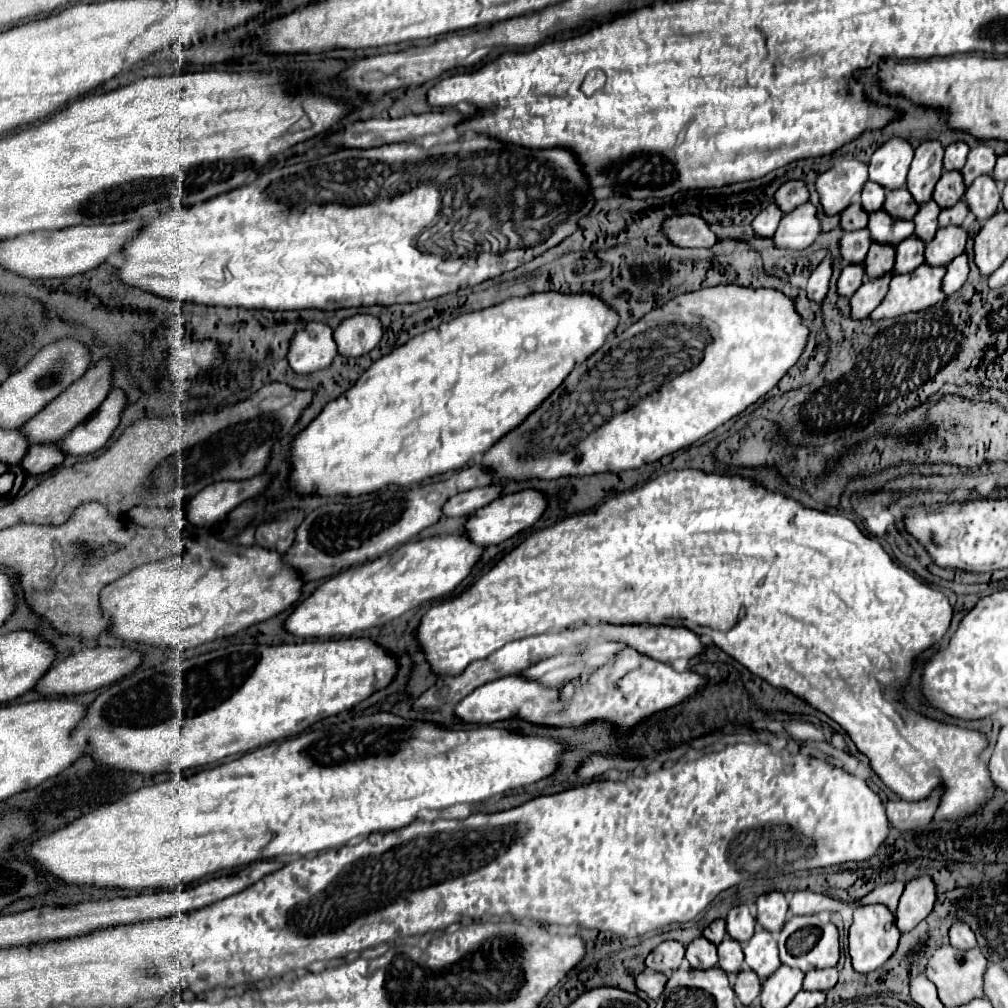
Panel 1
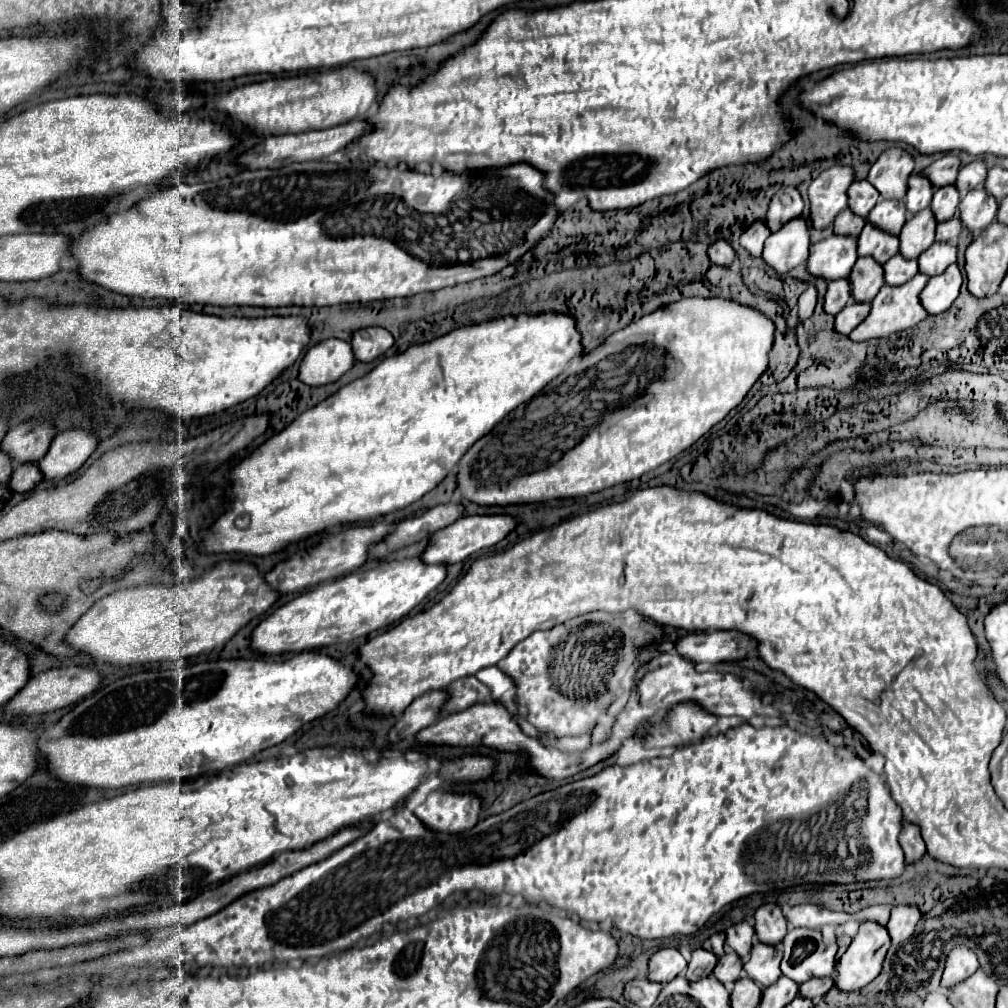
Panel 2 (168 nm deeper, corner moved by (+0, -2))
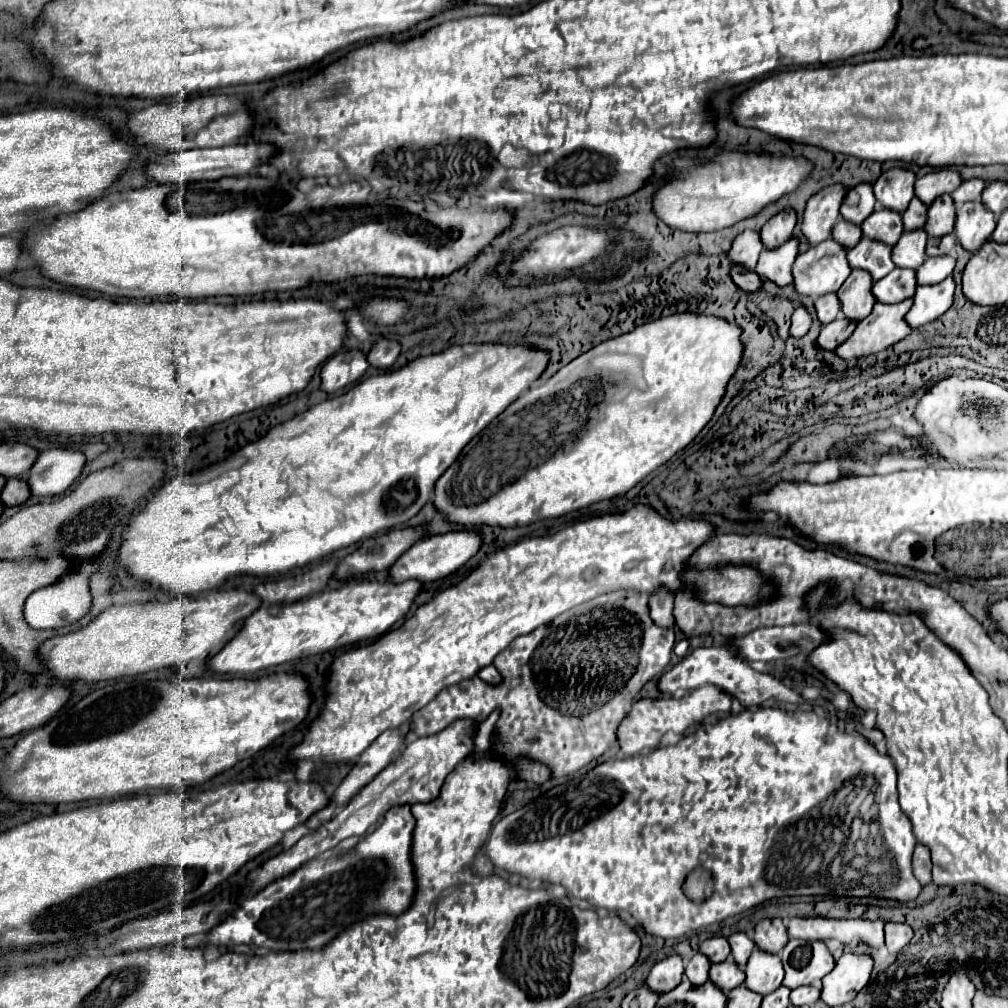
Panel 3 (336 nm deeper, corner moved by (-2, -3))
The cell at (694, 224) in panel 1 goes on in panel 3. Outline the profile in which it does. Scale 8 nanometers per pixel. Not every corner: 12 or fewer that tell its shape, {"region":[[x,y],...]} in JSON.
{"region":[[731,266],[733,282],[745,292],[761,286],[759,276],[743,266]]}

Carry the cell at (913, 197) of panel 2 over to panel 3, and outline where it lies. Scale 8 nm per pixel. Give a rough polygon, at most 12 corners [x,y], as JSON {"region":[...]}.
{"region":[[915,196],[903,212],[905,230],[923,228],[927,206]]}

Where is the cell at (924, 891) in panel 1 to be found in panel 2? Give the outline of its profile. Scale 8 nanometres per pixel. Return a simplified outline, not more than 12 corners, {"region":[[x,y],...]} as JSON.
{"region":[[893,907],[887,931],[891,945],[915,933],[917,907]]}

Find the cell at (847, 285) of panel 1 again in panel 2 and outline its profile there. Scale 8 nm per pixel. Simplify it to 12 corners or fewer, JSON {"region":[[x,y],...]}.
{"region":[[849,281],[827,285],[823,311],[837,315],[849,303]]}

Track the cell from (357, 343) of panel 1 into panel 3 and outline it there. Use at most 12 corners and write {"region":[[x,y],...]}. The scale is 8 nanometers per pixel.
{"region":[[381,338],[371,346],[367,362],[385,370],[395,362],[401,346]]}

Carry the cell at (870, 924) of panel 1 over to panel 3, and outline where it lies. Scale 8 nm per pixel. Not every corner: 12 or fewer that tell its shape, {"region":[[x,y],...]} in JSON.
{"region":[[843,954],[823,978],[821,1000],[851,1002],[867,986],[871,954]]}

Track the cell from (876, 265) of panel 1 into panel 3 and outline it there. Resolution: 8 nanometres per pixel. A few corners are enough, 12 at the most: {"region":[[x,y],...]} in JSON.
{"region":[[853,270],[837,296],[847,318],[863,320],[877,302],[873,278]]}

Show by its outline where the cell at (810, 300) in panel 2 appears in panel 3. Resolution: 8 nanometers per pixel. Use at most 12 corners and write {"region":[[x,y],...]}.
{"region":[[805,306],[793,312],[791,336],[801,338],[811,328],[811,314]]}

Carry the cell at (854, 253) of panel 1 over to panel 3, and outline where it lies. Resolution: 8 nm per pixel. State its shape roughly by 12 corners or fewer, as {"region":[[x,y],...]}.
{"region":[[829,238],[799,254],[797,292],[837,292],[851,274],[849,248]]}

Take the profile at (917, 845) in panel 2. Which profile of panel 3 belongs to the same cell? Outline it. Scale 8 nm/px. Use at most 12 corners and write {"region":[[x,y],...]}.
{"region":[[917,844],[913,874],[921,884],[931,882],[931,852]]}

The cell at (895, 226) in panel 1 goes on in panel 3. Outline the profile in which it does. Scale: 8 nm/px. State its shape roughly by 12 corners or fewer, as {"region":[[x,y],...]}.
{"region":[[861,238],[849,250],[853,268],[873,280],[887,276],[895,264],[891,246]]}

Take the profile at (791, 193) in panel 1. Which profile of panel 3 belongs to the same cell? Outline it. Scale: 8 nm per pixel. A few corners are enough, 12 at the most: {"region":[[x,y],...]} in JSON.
{"region":[[781,210],[761,228],[767,248],[791,238],[795,210]]}

